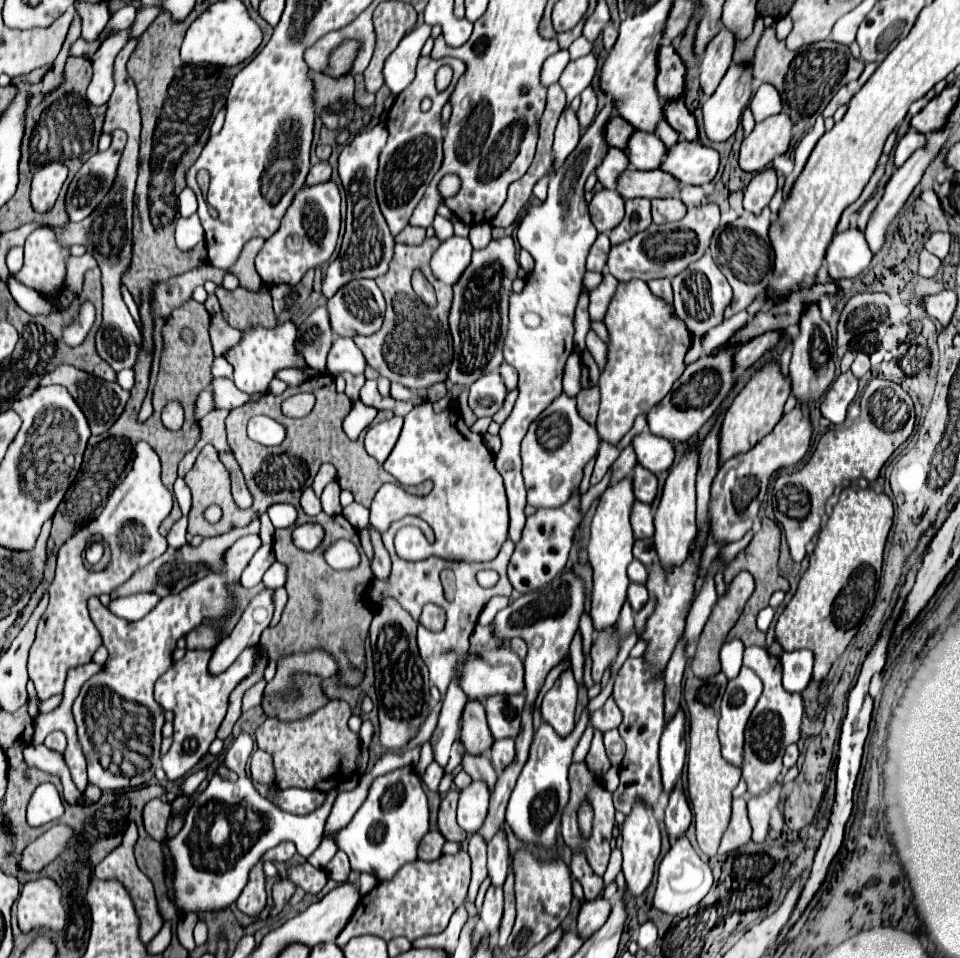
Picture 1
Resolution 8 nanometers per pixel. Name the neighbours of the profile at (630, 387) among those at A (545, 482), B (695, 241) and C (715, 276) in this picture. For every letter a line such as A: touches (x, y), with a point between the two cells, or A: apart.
A: touches (596, 432)
B: touches (634, 280)
C: touches (681, 320)

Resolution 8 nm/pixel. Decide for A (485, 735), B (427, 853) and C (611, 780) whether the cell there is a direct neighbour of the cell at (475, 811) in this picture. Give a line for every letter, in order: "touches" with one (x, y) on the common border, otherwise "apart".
A: apart
B: apart
C: apart

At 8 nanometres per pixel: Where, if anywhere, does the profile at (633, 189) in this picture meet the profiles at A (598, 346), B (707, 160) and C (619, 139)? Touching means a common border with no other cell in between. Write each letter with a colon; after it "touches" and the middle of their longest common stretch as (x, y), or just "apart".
A: apart
B: touches (672, 174)
C: apart

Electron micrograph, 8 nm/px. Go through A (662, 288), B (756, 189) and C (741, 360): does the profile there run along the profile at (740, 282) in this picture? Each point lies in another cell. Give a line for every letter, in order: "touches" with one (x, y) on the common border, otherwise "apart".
A: apart
B: touches (760, 211)
C: apart

